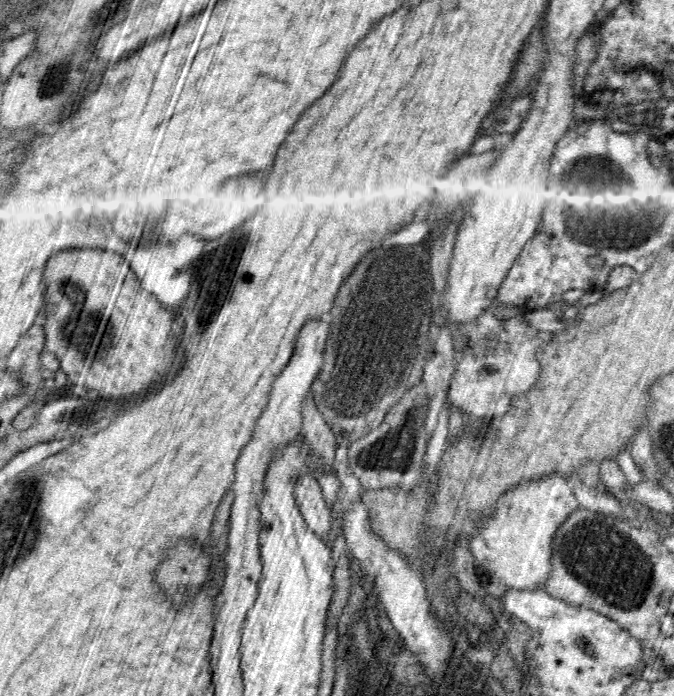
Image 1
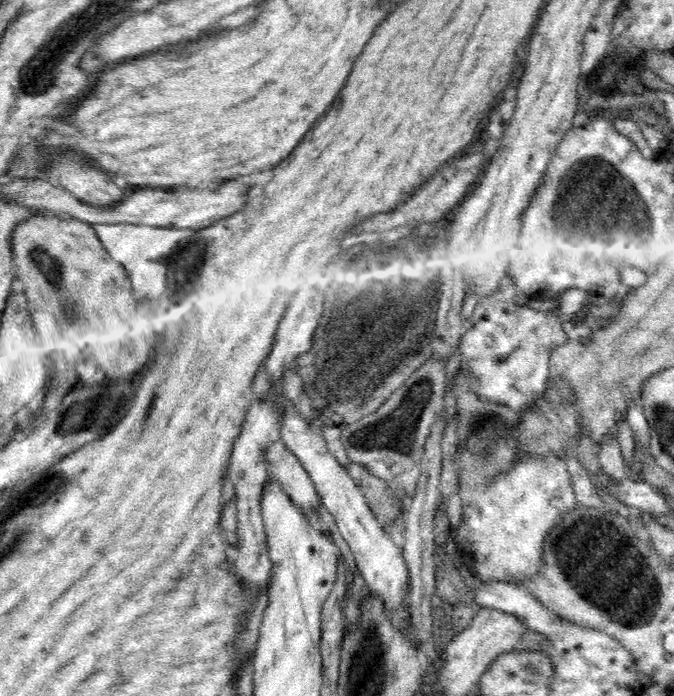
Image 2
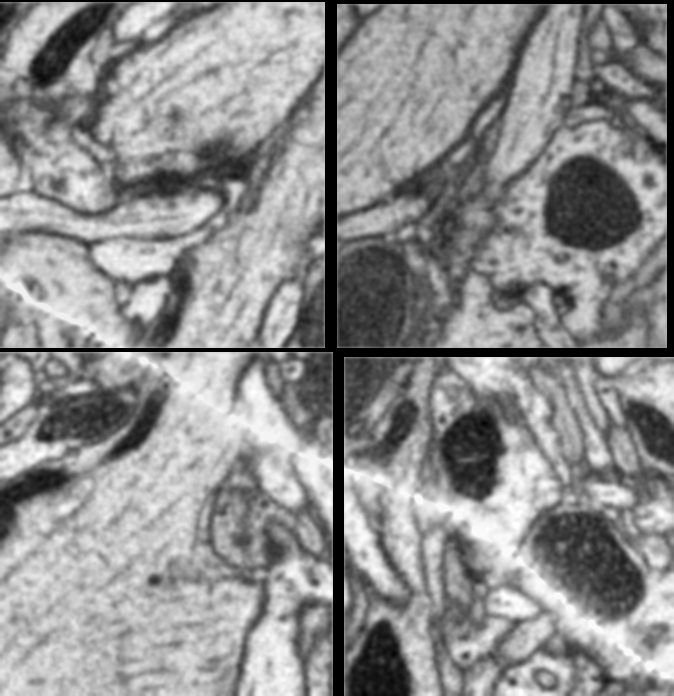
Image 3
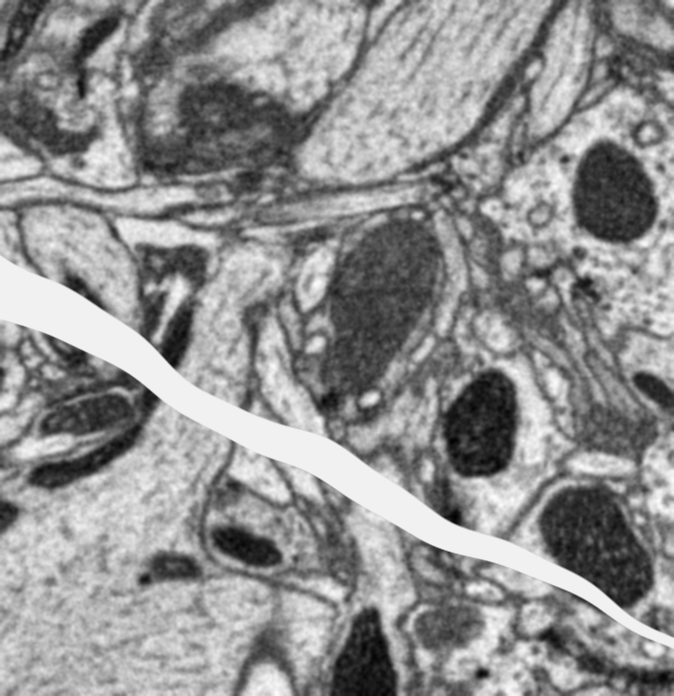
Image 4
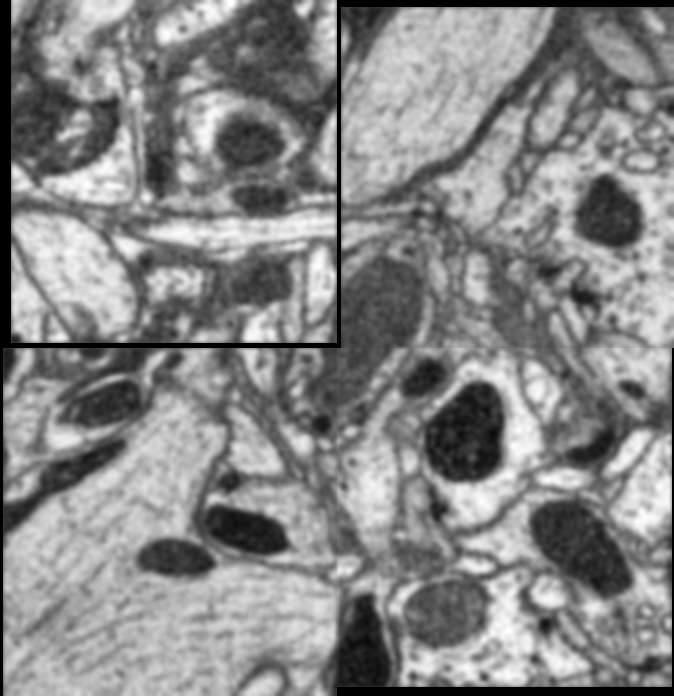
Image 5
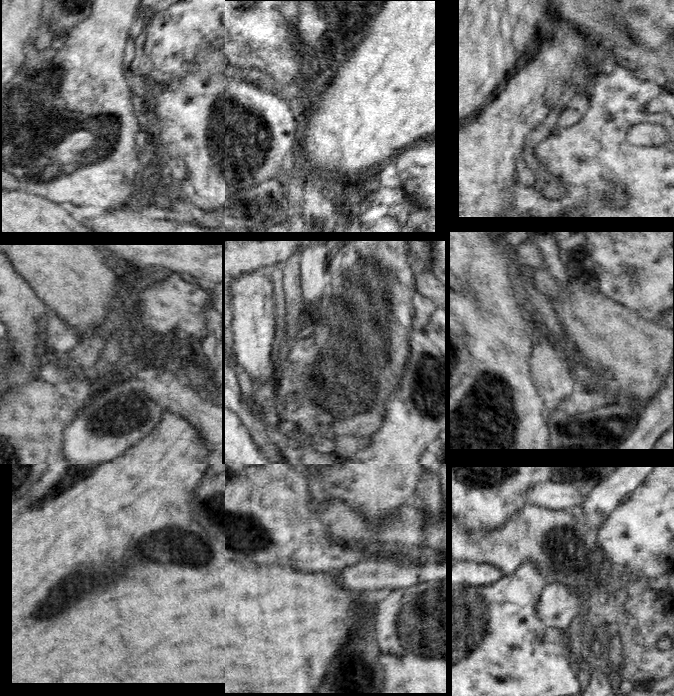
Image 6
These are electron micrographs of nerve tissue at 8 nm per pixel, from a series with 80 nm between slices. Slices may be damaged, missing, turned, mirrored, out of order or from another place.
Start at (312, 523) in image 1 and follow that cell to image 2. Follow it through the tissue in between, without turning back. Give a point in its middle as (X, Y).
(281, 466)

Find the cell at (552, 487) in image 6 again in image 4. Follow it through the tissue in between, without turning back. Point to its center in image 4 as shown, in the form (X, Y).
(594, 463)

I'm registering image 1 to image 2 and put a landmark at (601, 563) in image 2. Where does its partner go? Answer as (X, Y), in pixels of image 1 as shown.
(596, 554)

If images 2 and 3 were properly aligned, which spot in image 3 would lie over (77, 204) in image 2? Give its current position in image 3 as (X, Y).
(77, 224)

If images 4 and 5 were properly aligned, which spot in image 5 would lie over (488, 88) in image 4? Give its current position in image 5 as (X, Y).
(483, 111)

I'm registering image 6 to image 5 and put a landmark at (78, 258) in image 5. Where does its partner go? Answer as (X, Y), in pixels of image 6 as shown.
(70, 263)

